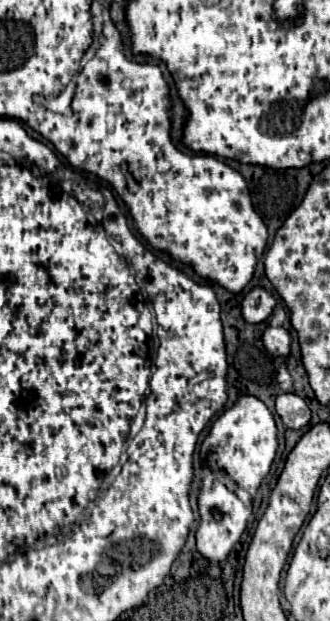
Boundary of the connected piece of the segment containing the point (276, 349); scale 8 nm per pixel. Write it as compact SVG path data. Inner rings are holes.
M268 327L262 335L262 343L274 357L286 357L290 353L290 333L284 327Z

